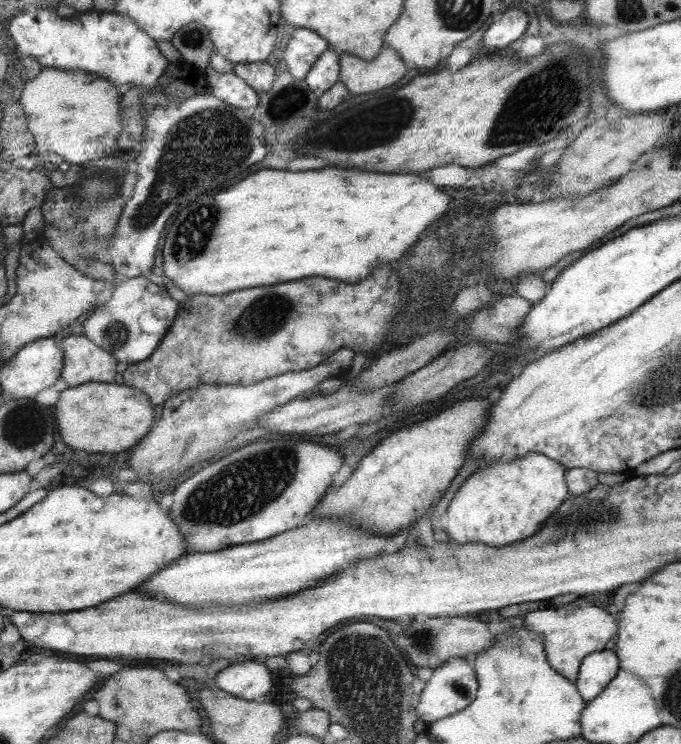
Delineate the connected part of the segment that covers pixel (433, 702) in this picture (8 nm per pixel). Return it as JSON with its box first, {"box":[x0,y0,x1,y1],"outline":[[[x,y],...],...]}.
{"box":[416,658,479,726],"outline":[[[450,658],[443,666],[432,672],[424,689],[420,692],[416,711],[420,715],[421,726],[440,721],[441,718],[451,717],[452,714],[469,706],[476,697],[478,686],[479,680],[477,680],[476,673],[471,667],[470,660]]]}

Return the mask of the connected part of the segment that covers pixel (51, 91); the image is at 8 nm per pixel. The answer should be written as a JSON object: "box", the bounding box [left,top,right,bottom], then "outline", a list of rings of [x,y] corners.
{"box":[18,67,123,165],"outline":[[[42,67],[33,79],[23,83],[18,102],[41,156],[51,152],[70,164],[79,165],[87,160],[111,157],[119,148],[117,140],[123,128],[121,91],[95,73]]]}

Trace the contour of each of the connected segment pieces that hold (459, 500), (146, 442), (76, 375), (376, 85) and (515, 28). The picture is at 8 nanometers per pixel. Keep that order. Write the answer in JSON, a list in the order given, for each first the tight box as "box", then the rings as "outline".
[{"box":[445,453,567,546],"outline":[[[529,453],[511,462],[496,462],[480,467],[468,476],[456,490],[445,510],[445,532],[451,541],[460,544],[483,543],[487,546],[505,546],[539,532],[540,526],[552,516],[567,498],[563,474],[565,468],[544,454]]]},{"box":[123,348,354,491],"outline":[[[350,348],[339,349],[325,357],[323,362],[312,369],[283,373],[249,386],[201,384],[193,389],[181,391],[161,406],[161,417],[151,426],[148,433],[136,443],[129,456],[123,457],[127,466],[139,476],[152,476],[151,485],[163,491],[163,472],[182,469],[195,462],[198,455],[233,440],[237,432],[245,432],[256,426],[256,418],[272,412],[276,406],[284,405],[299,394],[309,392],[315,384],[331,376],[344,376],[354,352]]]},{"box":[58,334,115,387],"outline":[[[83,334],[64,337],[58,343],[63,350],[60,378],[68,387],[89,382],[111,382],[115,376],[115,358]]]},{"box":[338,46,405,94],"outline":[[[387,46],[370,61],[342,52],[338,55],[338,63],[338,80],[349,86],[351,94],[365,94],[391,86],[405,72],[398,52]]]},{"box":[481,9,527,53],"outline":[[[506,9],[490,23],[481,38],[481,53],[499,52],[522,37],[527,26],[527,14],[521,10]]]}]

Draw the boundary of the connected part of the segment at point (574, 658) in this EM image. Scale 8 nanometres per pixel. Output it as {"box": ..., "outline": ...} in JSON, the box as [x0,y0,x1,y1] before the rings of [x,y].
{"box":[522,604,617,683],"outline":[[[569,604],[559,610],[557,608],[535,610],[524,614],[522,624],[523,629],[535,631],[540,635],[540,642],[543,642],[549,666],[572,683],[578,676],[580,662],[583,658],[587,657],[589,653],[603,650],[607,640],[611,640],[617,632],[615,618],[597,606],[571,608],[571,604]]]}

